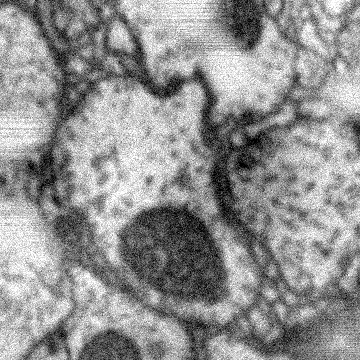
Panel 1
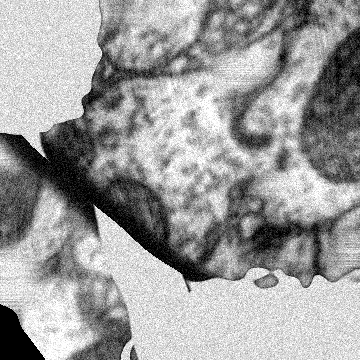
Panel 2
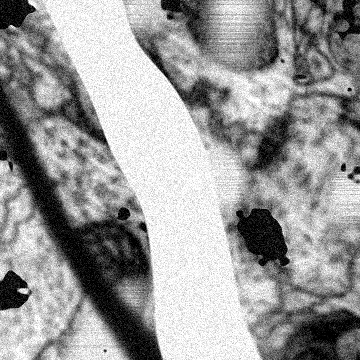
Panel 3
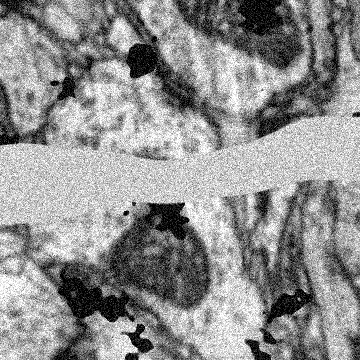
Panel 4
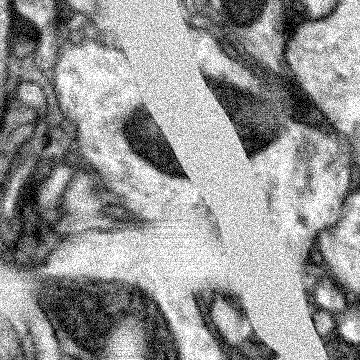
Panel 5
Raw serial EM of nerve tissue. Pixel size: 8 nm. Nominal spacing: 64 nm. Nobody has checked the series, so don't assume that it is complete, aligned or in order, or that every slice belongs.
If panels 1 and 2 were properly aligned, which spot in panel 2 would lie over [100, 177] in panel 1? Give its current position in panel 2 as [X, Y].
[134, 132]

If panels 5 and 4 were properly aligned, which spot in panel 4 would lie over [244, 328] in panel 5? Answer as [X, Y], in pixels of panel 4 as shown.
[115, 36]

